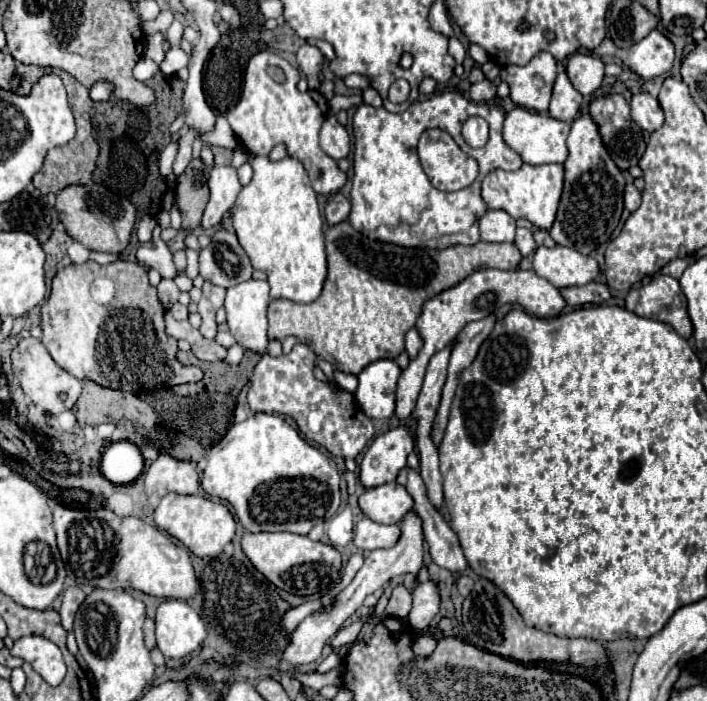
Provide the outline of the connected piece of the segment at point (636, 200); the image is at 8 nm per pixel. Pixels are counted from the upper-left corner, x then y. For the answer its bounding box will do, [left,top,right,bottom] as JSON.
[625,183,641,211]

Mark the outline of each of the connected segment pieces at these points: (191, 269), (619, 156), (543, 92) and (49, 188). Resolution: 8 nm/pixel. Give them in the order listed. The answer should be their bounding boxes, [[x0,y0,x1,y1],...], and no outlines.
[[187,249,199,280],[589,95,645,171],[501,51,555,113],[33,71,99,193]]

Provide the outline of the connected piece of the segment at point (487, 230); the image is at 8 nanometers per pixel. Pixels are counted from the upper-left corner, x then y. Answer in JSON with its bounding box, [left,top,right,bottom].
[479,209,515,241]

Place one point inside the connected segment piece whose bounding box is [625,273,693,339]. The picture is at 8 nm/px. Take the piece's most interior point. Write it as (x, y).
(662, 300)

